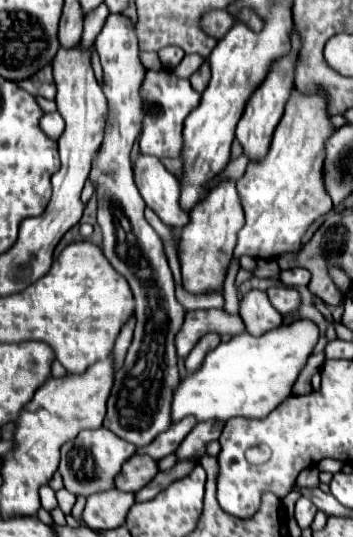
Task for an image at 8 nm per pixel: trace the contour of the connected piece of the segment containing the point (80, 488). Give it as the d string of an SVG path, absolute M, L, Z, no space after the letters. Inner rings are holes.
M85 429L77 435L75 441L69 441L61 447L61 463L59 473L63 477L63 485L73 495L89 497L93 493L115 489L113 481L117 473L121 471L121 465L135 453L135 445L129 445L115 433L109 433L109 429Z

